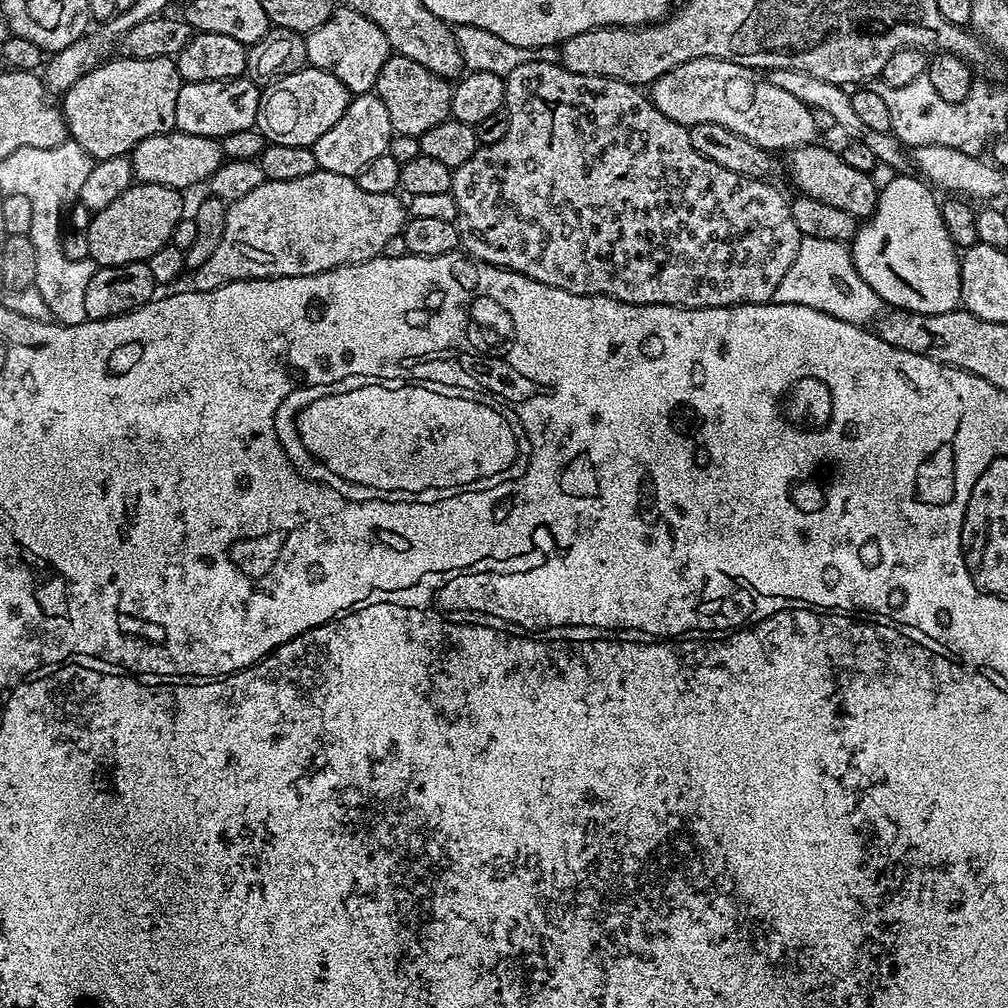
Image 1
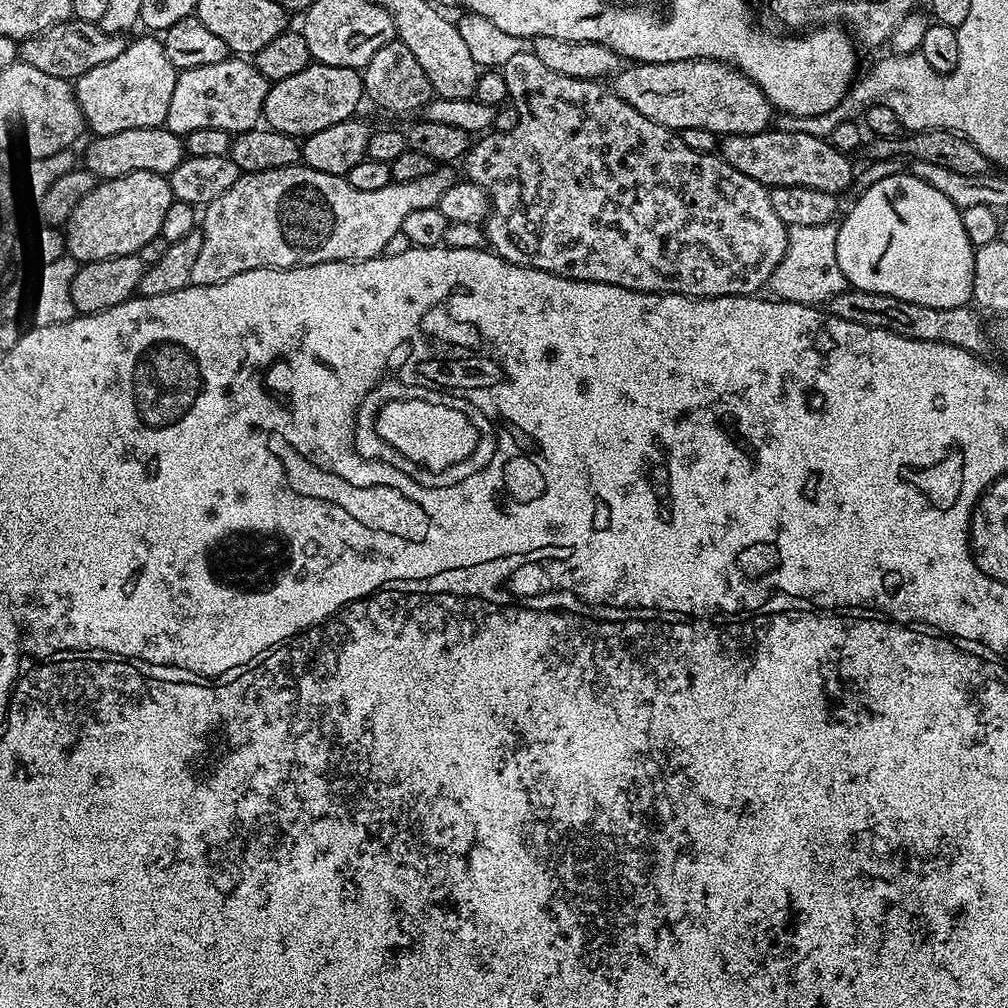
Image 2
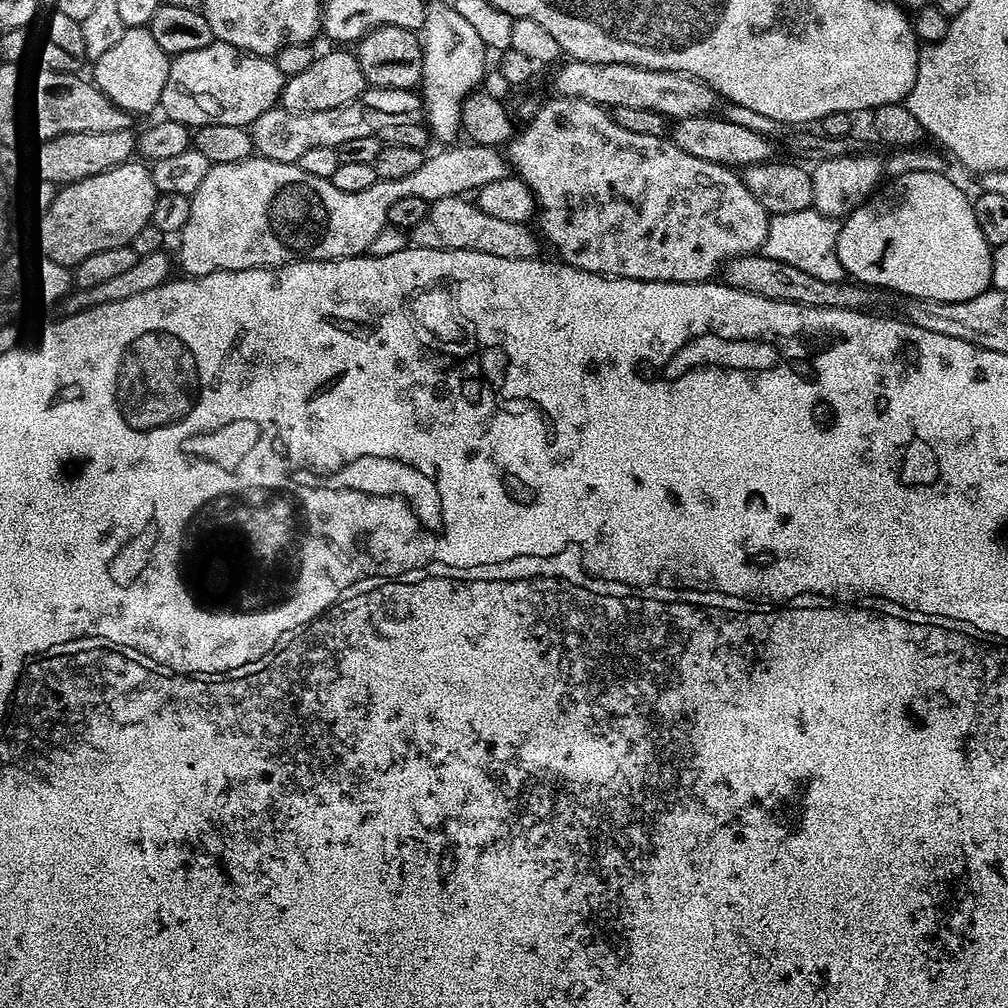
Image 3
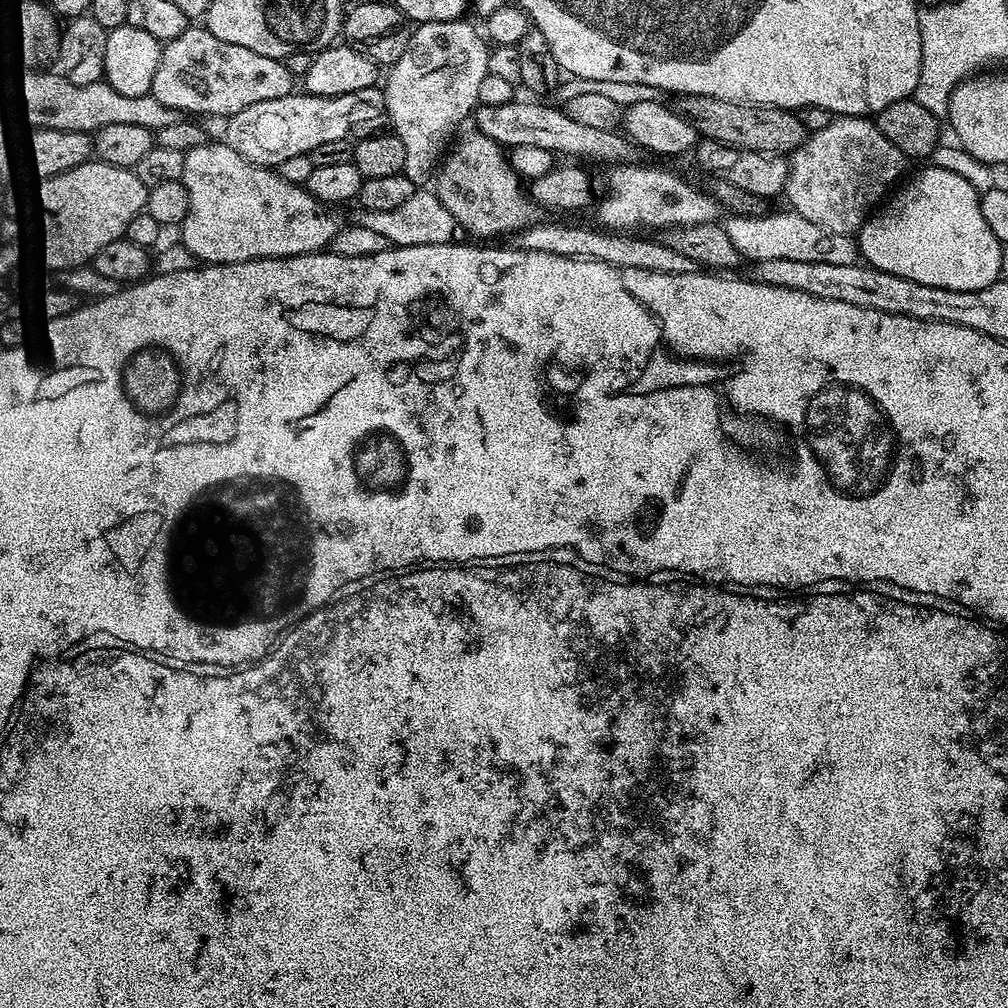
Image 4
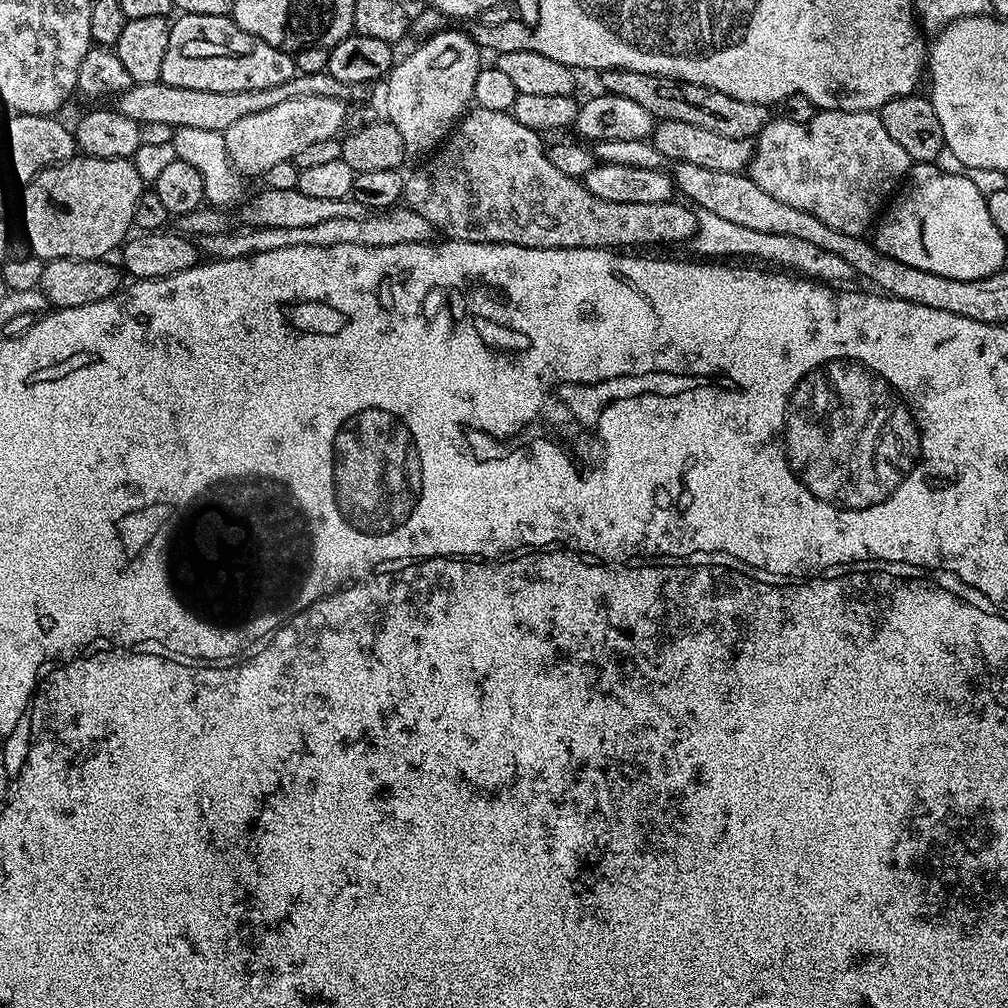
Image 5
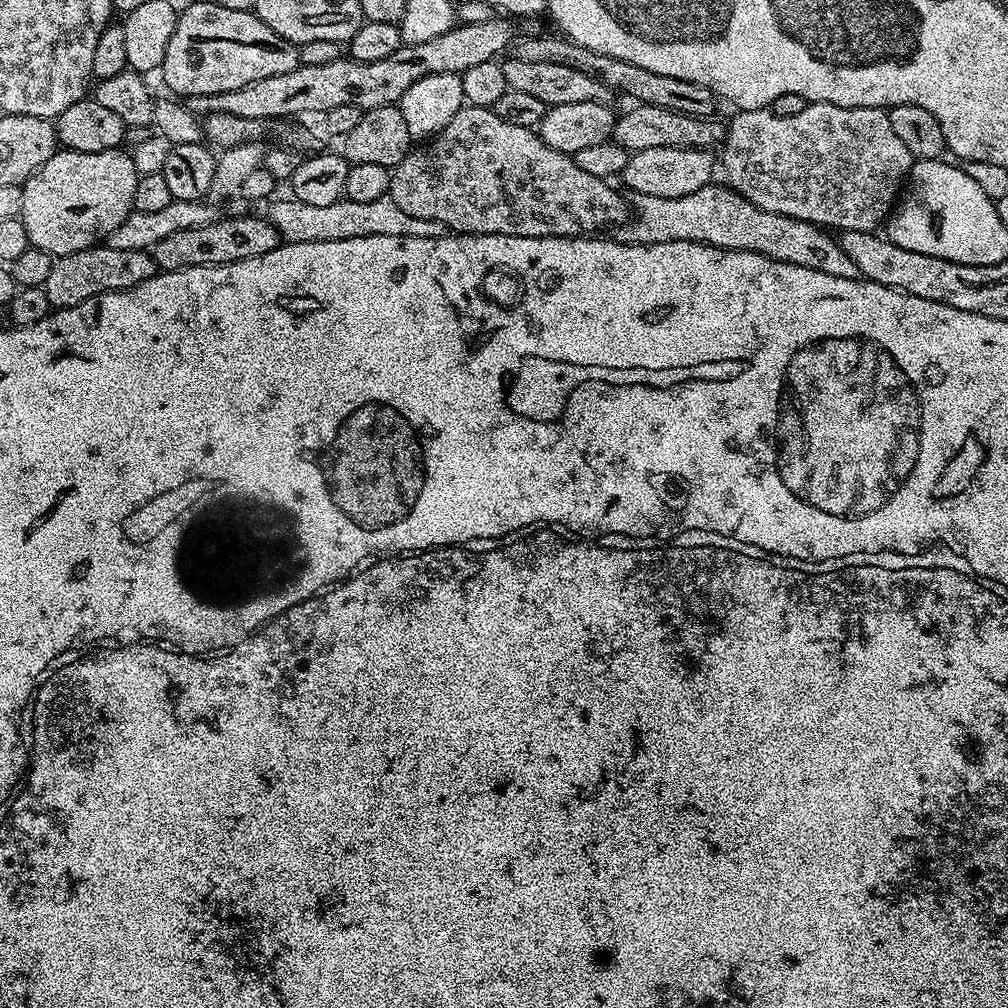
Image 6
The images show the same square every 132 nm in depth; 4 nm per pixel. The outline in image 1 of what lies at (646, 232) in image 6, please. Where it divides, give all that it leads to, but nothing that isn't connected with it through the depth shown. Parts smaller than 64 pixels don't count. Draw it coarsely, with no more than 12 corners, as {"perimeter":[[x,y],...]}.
{"perimeter":[[801,239],[772,300],[871,325],[880,296],[843,240]]}

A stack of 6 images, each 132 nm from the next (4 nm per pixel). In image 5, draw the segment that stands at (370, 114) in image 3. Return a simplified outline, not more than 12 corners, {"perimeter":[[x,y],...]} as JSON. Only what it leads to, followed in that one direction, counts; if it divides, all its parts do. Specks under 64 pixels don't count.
{"perimeter":[[290,98],[222,135],[236,171],[260,178],[339,137],[342,100]]}

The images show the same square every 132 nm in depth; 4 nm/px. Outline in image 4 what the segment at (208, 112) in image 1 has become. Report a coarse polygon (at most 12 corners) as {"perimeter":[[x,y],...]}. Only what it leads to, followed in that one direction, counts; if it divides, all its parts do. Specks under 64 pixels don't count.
{"perimeter":[[190,26],[151,95],[227,118],[293,95],[283,59]]}

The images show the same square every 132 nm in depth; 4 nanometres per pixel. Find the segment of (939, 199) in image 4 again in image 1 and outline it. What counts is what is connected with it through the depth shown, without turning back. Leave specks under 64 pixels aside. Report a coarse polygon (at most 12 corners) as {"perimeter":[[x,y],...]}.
{"perimeter":[[896,174],[850,241],[902,312],[961,307],[937,193]]}

